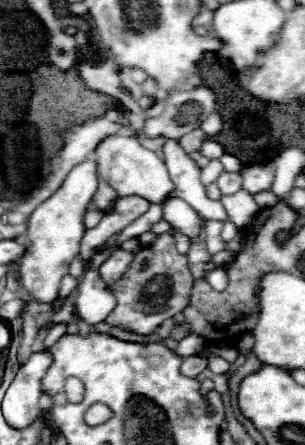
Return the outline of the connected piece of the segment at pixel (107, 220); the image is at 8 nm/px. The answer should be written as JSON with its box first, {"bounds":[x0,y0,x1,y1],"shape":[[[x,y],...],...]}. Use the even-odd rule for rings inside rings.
{"bounds":[80,197,150,261],"shape":[[[118,197],[116,207],[110,215],[104,215],[102,221],[94,227],[88,229],[82,237],[80,245],[80,257],[88,261],[94,253],[96,247],[102,247],[114,233],[120,233],[126,225],[130,225],[134,219],[144,215],[150,209],[150,201],[144,201],[144,197]]]}

